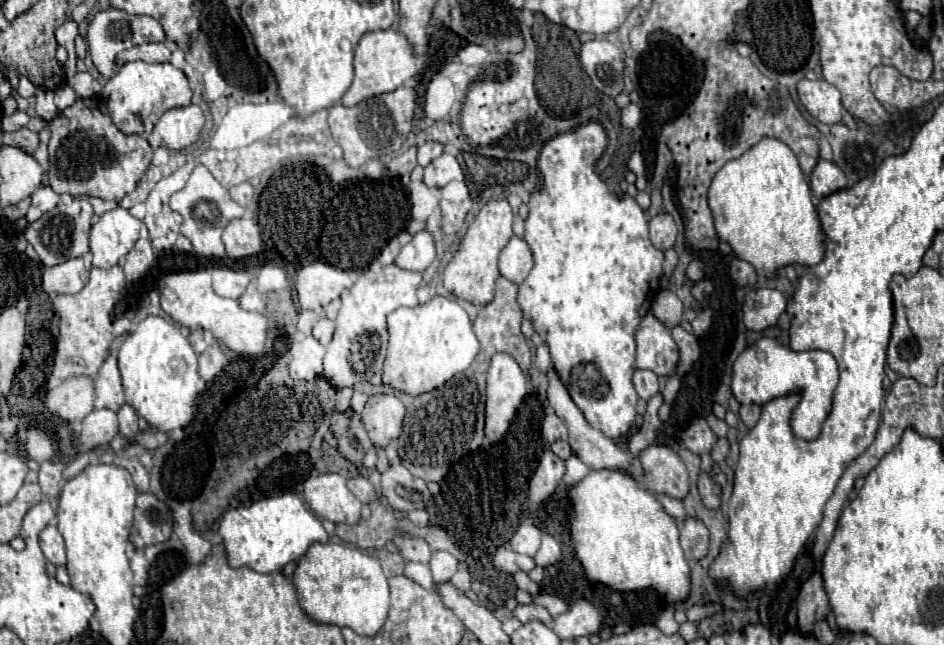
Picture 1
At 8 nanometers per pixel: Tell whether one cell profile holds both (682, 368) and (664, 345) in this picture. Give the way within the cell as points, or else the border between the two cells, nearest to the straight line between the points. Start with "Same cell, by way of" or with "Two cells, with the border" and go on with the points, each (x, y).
Two cells, with the border (669, 328), (669, 331), (671, 332), (671, 335), (673, 336), (673, 339), (675, 340), (675, 343), (677, 344), (680, 353), (680, 359), (675, 373)

